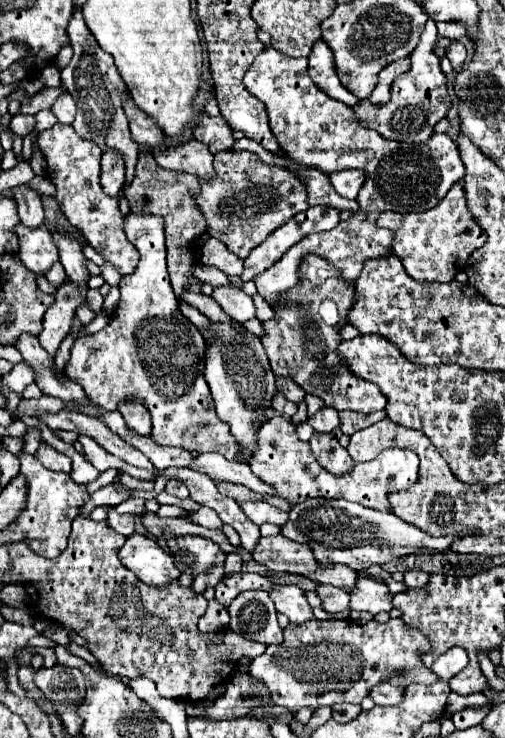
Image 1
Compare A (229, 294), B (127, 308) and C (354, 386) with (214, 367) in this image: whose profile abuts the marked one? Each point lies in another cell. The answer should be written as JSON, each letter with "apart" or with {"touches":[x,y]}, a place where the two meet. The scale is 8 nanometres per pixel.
{"A":{"touches":[236,320]},"B":{"touches":[214,403]},"C":{"touches":[267,357]}}

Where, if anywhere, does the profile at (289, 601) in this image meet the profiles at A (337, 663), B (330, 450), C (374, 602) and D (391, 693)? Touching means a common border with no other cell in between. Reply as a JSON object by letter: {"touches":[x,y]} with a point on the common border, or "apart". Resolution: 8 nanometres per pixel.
{"A":{"touches":[301,622]},"B":"apart","C":"apart","D":"apart"}

